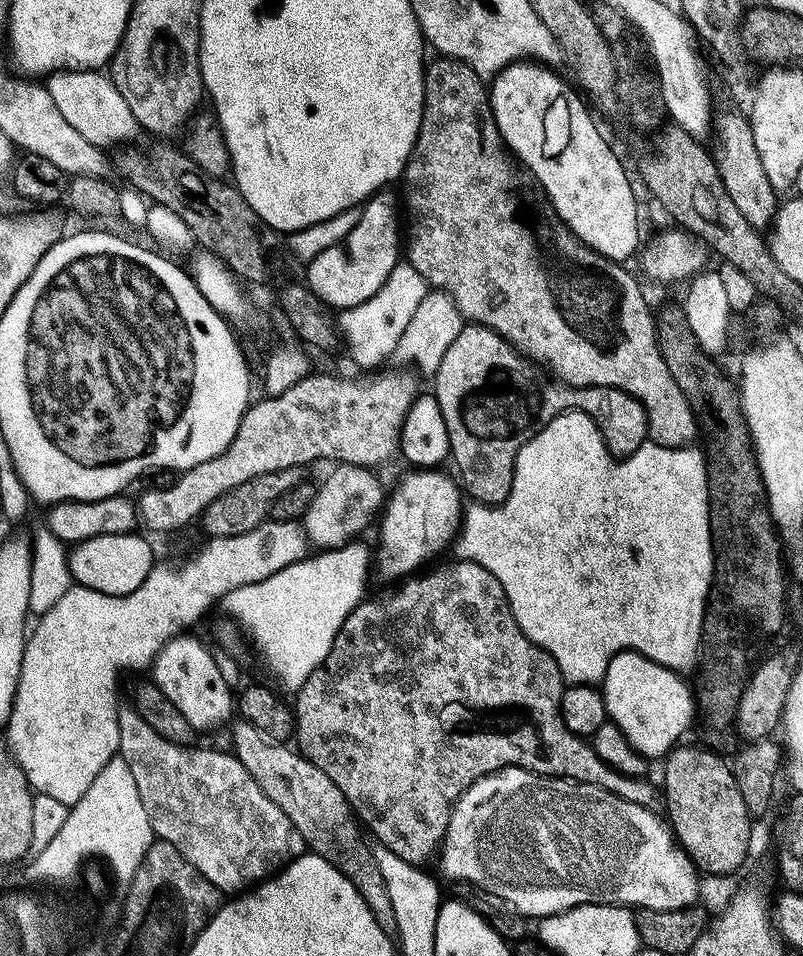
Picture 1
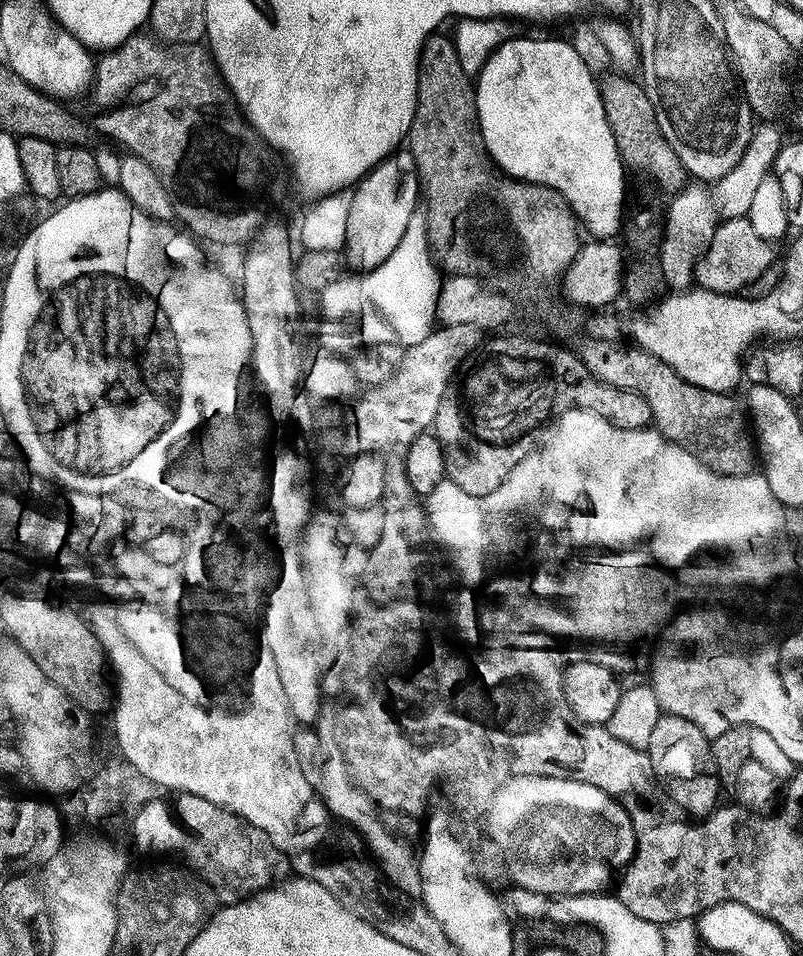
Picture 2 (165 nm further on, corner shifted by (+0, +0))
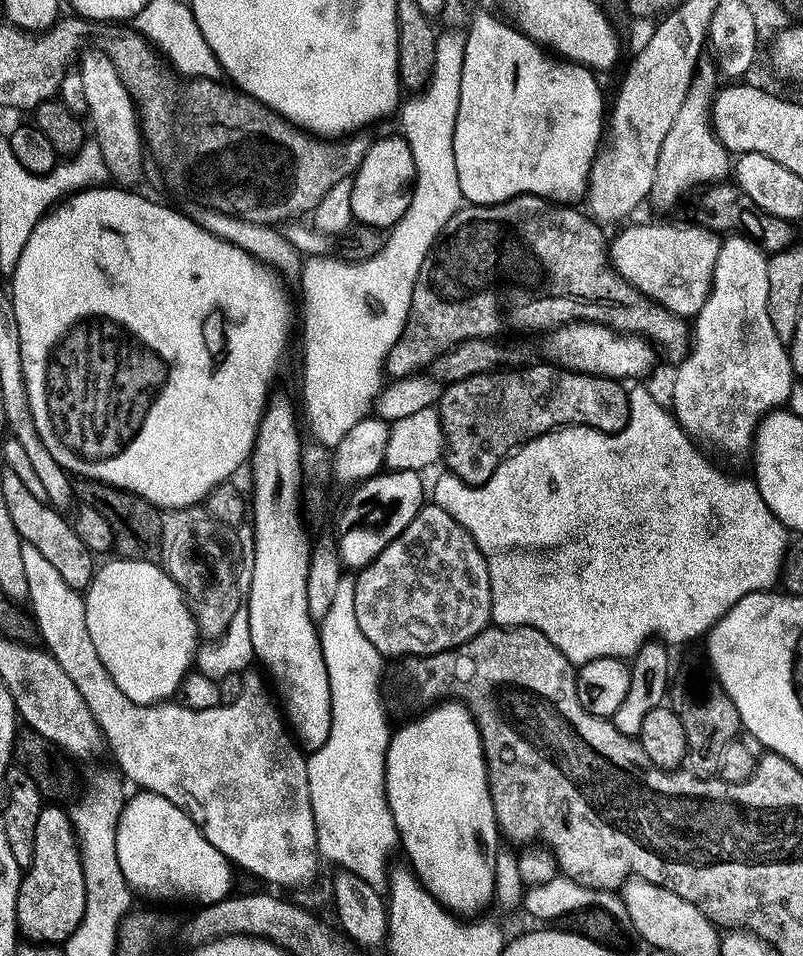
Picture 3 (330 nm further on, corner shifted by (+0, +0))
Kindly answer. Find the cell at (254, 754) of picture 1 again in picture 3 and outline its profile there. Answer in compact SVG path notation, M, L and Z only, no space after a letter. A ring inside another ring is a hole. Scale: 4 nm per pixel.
M199 505L169 509L161 515L161 551L165 572L180 587L195 618L201 639L215 641L230 626L234 613L243 605L242 588L234 566L240 560L239 533L207 514Z

